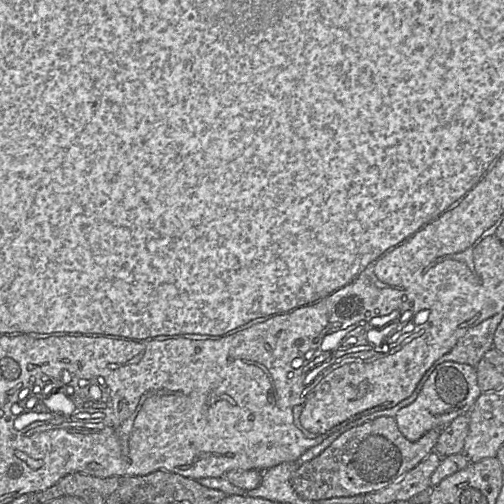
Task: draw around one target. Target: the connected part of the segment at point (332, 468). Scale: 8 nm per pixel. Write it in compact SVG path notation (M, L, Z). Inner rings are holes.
M379 417L340 434L321 454L299 467L291 477L295 492L302 498L319 501L365 495L398 482L434 451L443 429L435 428L411 442L399 431L394 417Z

